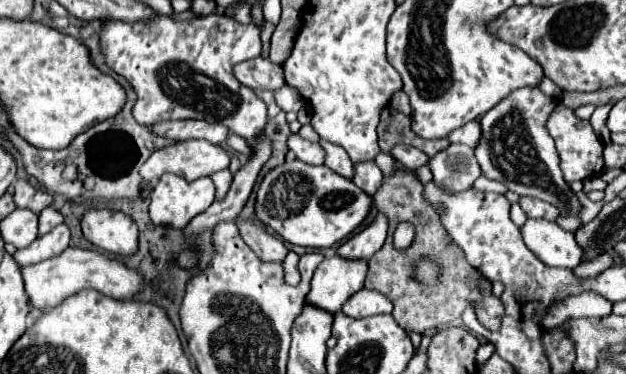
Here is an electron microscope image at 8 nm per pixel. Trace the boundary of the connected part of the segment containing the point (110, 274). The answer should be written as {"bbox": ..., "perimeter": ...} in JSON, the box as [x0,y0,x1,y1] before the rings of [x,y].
{"bbox":[21,247,145,309],"perimeter":[[[67,247],[61,255],[31,267],[23,267],[21,271],[23,271],[25,291],[29,295],[29,301],[37,309],[53,309],[69,295],[75,295],[83,289],[97,289],[103,295],[109,295],[113,299],[133,299],[137,293],[141,293],[141,287],[145,283],[141,281],[141,271],[129,269],[119,259],[99,251],[77,249],[77,247]]]}

